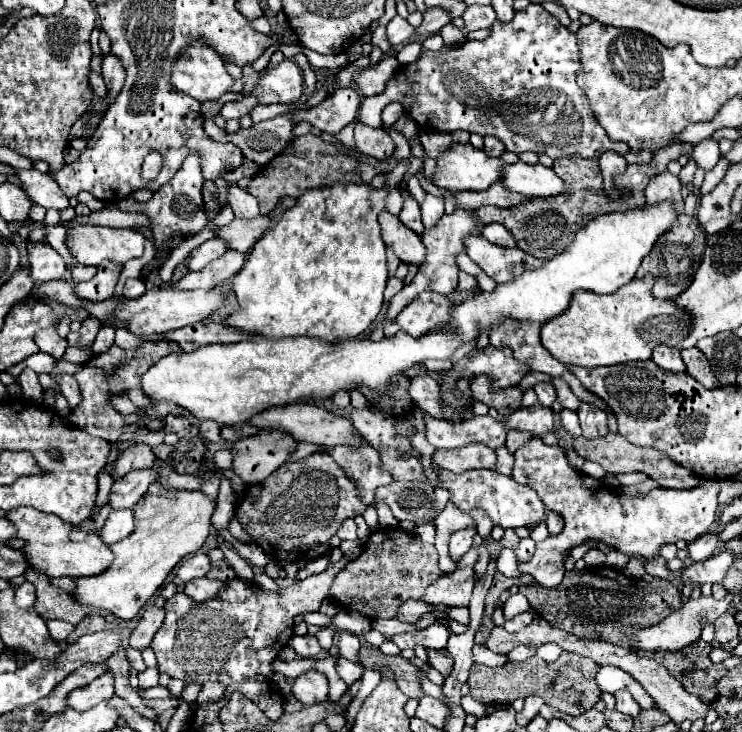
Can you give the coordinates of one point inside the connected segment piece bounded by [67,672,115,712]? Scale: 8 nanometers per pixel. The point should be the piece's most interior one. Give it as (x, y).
(101, 689)

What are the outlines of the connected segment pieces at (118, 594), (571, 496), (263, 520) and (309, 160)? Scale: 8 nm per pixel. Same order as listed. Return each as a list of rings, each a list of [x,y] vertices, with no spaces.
[[[159,480],[153,482],[143,494],[143,500],[135,504],[137,530],[125,540],[111,544],[115,554],[111,568],[99,576],[75,578],[75,598],[79,602],[105,608],[119,618],[135,618],[149,598],[159,590],[175,564],[205,544],[213,510],[215,502],[201,490],[167,490],[159,484]]]
[[[531,438],[515,452],[513,478],[533,488],[543,504],[565,520],[565,528],[559,536],[549,536],[539,542],[533,558],[519,564],[523,574],[531,574],[537,584],[545,588],[557,586],[563,580],[566,571],[564,553],[585,540],[595,538],[629,558],[653,560],[659,556],[663,544],[671,544],[681,538],[693,542],[703,536],[715,522],[718,508],[719,484],[715,480],[710,480],[705,486],[684,490],[655,488],[645,498],[631,498],[601,488],[599,482],[569,466],[563,456],[563,448],[547,446],[539,438]]]
[[[311,454],[299,462],[285,462],[261,484],[251,484],[243,490],[243,500],[239,504],[239,520],[247,524],[251,538],[265,550],[265,554],[277,562],[309,562],[323,556],[331,546],[329,538],[339,530],[341,522],[363,514],[367,506],[359,500],[359,490],[353,480],[337,466],[331,456]]]
[[[305,134],[305,136],[293,138],[291,144],[279,156],[275,156],[275,160],[271,160],[267,166],[263,166],[253,176],[247,190],[259,200],[261,214],[269,214],[277,206],[281,196],[297,198],[309,188],[331,186],[335,182],[361,182],[355,176],[357,166],[359,164],[353,158],[341,154],[337,150],[337,146],[331,146],[329,142],[325,142],[313,134]]]

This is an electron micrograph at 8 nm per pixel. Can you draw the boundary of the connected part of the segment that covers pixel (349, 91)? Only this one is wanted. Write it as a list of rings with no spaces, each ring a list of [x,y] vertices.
[[[345,86],[337,88],[319,106],[310,110],[296,111],[293,120],[295,123],[309,122],[313,127],[329,134],[339,134],[343,126],[355,120],[359,106],[361,106],[359,92],[355,92],[353,86]]]

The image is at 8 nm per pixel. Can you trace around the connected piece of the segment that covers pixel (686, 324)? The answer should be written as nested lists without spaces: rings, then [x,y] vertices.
[[[647,274],[645,278],[635,278],[631,284],[625,284],[613,294],[595,294],[595,292],[575,292],[571,306],[557,318],[549,320],[541,328],[541,344],[563,364],[575,364],[585,368],[595,366],[609,366],[609,364],[625,364],[633,360],[649,360],[655,346],[679,346],[681,340],[687,338],[691,328],[691,314],[687,310],[681,310],[673,300],[669,298],[655,298],[653,288],[653,276]]]

